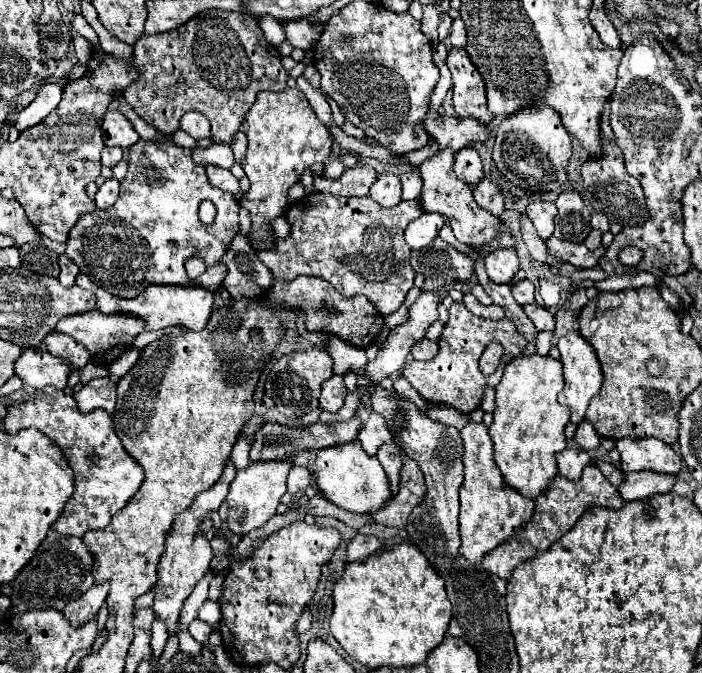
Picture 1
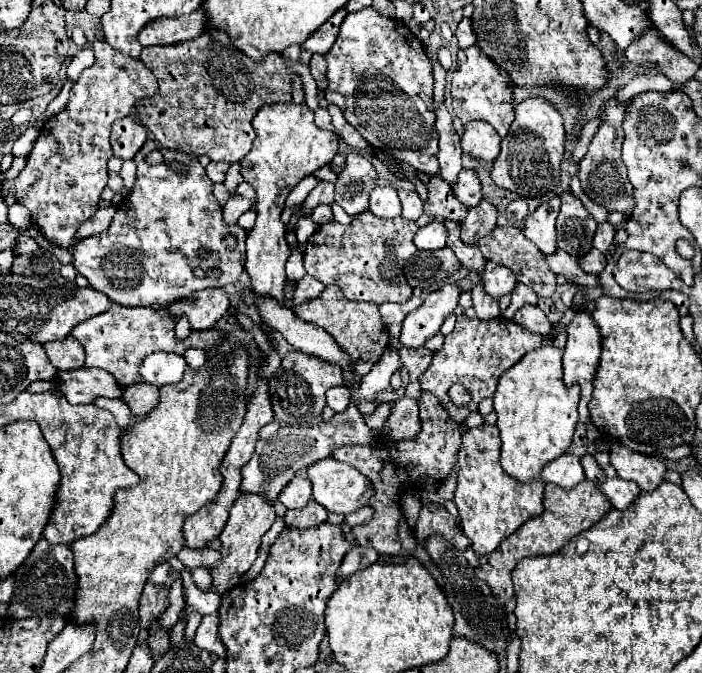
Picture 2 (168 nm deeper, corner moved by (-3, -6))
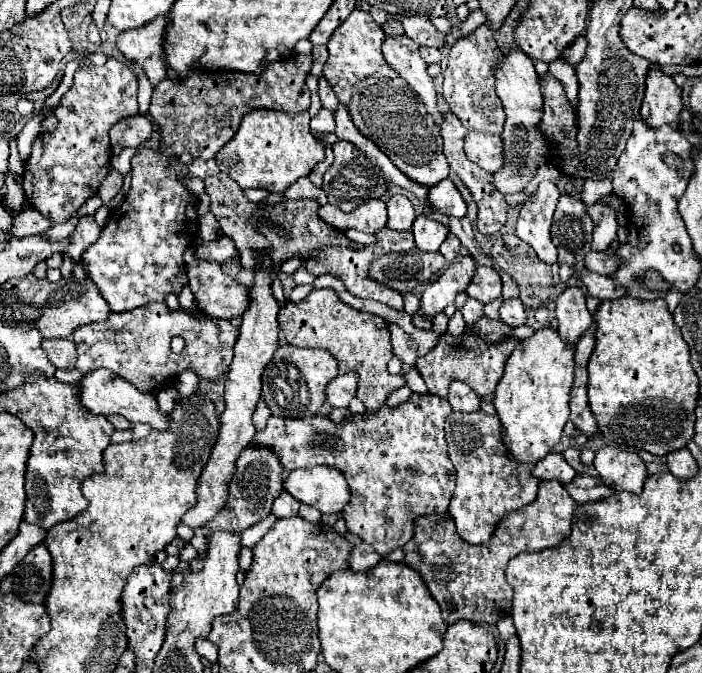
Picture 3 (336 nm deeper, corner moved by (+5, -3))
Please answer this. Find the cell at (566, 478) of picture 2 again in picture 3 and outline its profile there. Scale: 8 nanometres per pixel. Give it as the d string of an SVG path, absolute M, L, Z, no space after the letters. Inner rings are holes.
M548 454L544 460L540 460L534 466L532 474L538 480L552 480L552 478L556 478L556 480L560 480L564 484L568 484L576 476L574 468L570 468L570 464L564 460L562 454Z

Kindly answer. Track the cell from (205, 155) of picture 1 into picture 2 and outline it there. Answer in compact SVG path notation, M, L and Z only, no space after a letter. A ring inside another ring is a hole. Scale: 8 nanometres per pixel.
M210 161L210 165L206 167L206 175L210 177L212 183L222 183L228 169L230 169L230 163L214 163L214 161Z

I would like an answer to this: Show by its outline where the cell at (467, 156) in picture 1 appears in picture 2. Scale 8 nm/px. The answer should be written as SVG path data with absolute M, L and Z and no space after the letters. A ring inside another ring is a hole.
M462 169L458 175L458 181L452 185L452 193L468 209L476 207L482 199L482 187L480 187L478 175L472 169Z

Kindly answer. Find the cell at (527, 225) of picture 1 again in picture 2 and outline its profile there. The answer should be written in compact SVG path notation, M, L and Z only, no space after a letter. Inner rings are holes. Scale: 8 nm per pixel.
M558 249L554 255L548 255L546 263L550 265L550 269L556 275L564 275L568 281L572 281L580 287L600 287L598 275L590 275L590 273L582 271L582 267L578 265L578 259L570 257L568 253L562 253L562 249Z

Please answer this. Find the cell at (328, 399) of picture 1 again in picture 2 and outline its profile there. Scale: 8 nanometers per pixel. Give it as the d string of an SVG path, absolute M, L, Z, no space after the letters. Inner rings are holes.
M342 385L342 387L330 389L326 393L326 397L328 397L328 407L332 407L336 413L342 413L350 405L352 395L350 395L350 389L346 385Z

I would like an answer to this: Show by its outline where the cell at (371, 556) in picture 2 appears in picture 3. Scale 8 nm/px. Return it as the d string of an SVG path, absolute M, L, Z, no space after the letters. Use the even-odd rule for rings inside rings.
M360 542L360 544L356 544L356 546L352 548L350 558L348 558L348 566L350 566L350 570L354 570L354 572L364 572L364 570L376 566L380 560L382 560L382 558L374 552L374 548L370 548L370 546L366 546L364 542Z

